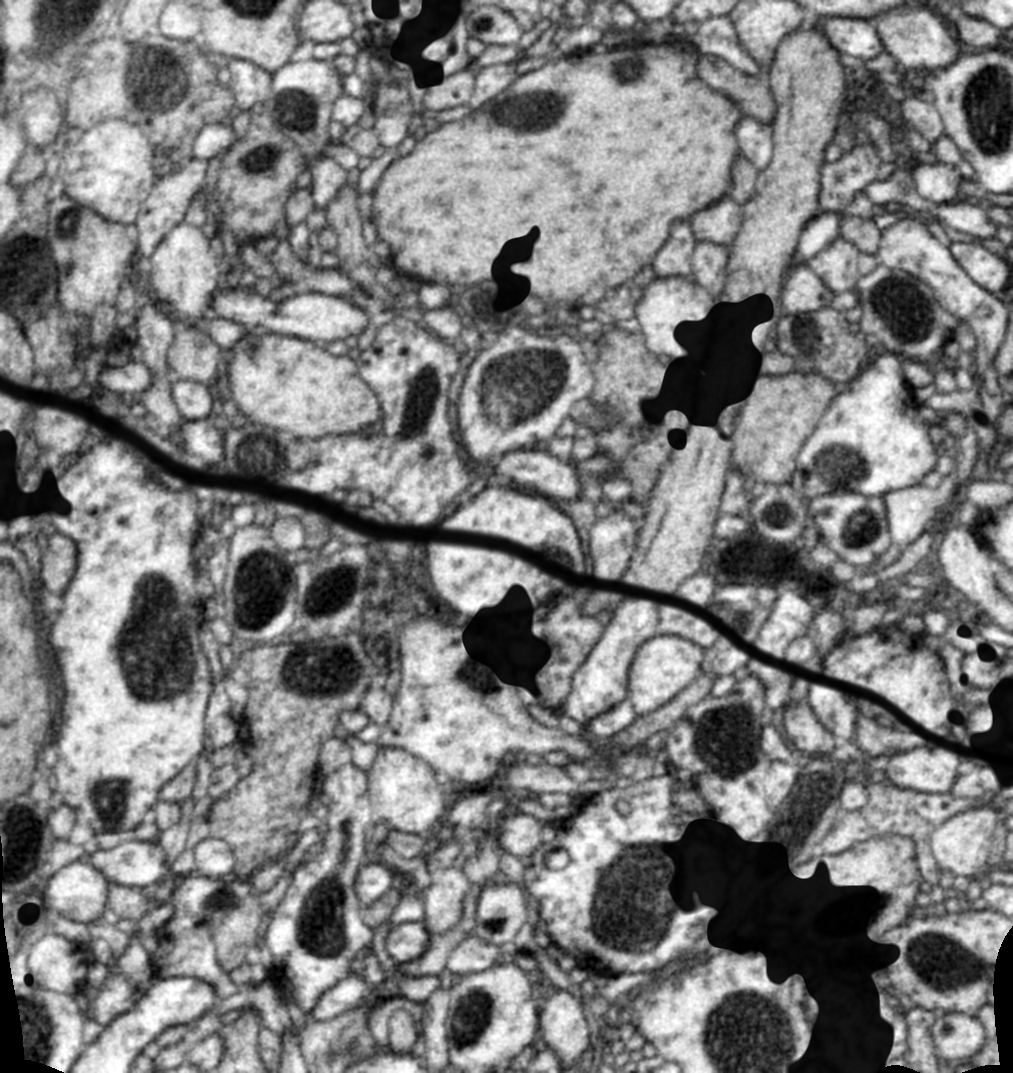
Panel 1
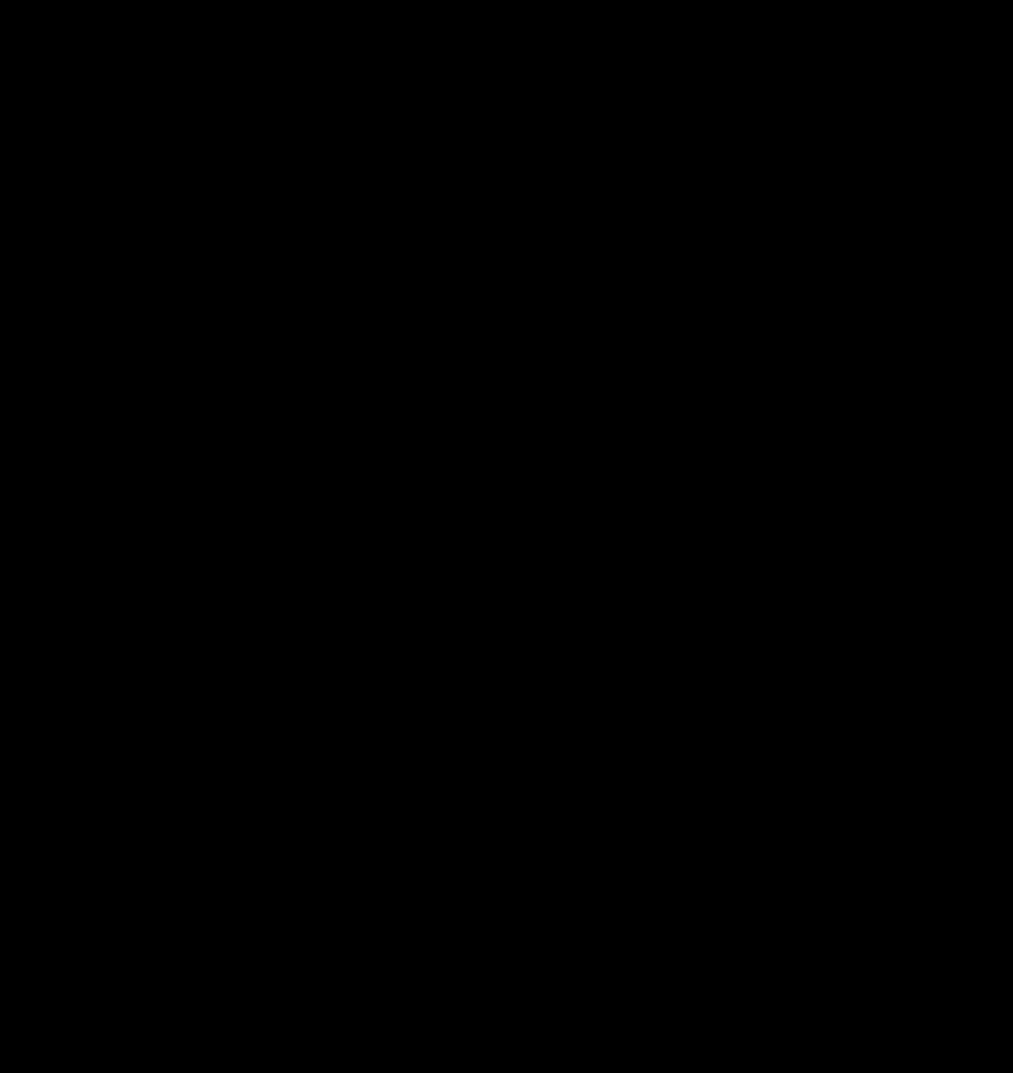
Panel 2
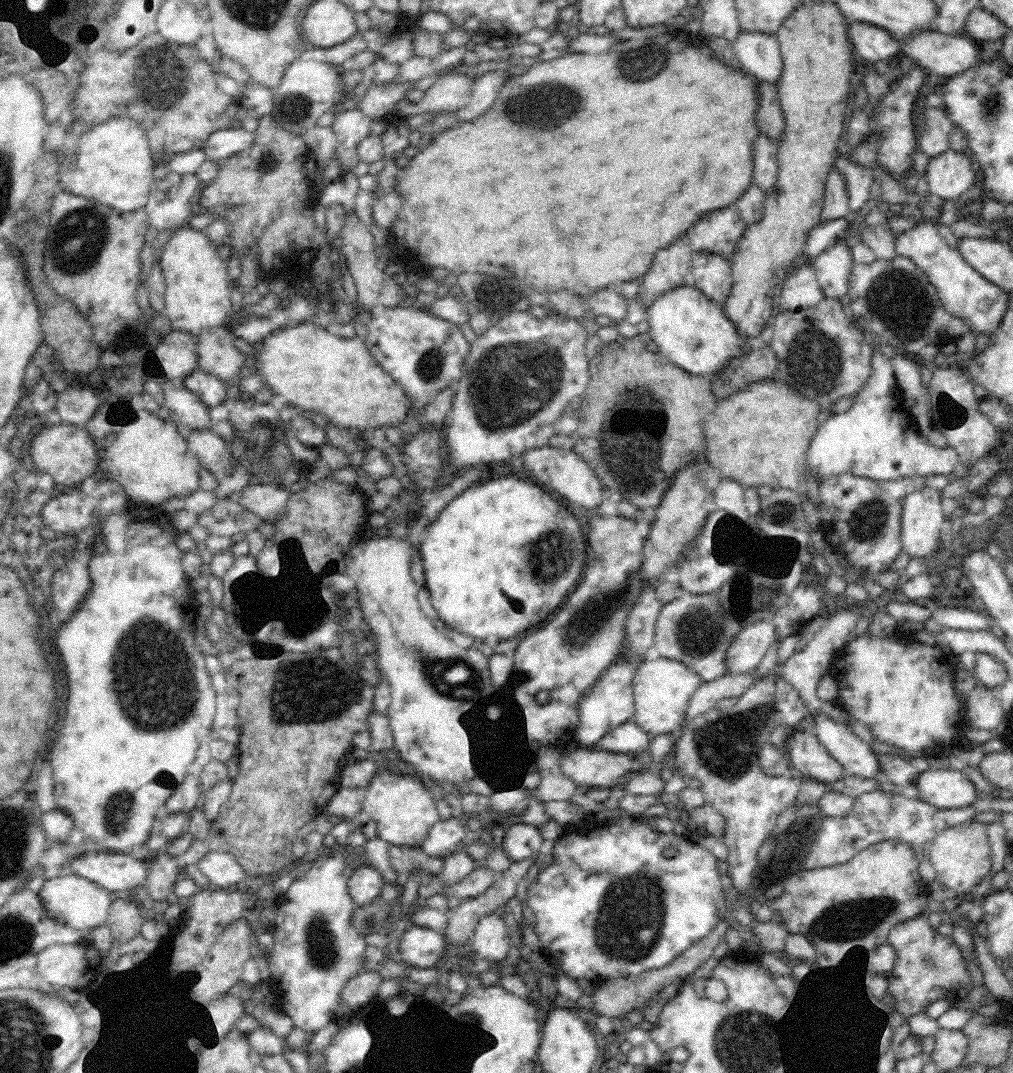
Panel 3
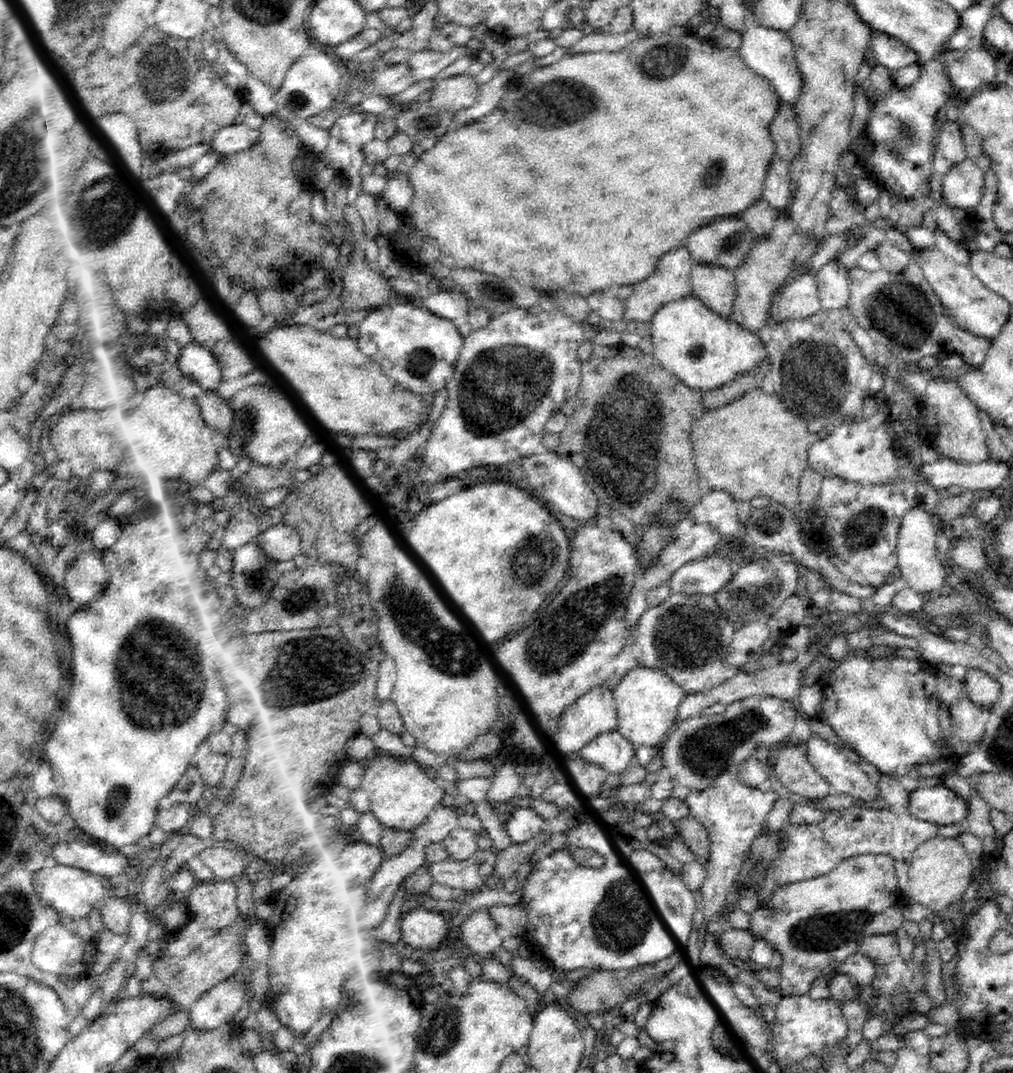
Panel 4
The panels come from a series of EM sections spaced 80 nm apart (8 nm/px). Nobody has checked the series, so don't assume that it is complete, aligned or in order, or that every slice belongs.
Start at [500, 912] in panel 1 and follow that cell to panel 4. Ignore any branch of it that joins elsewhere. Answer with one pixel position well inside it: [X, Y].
[481, 935]

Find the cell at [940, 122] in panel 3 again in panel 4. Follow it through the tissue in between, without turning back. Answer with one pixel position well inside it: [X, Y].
[950, 149]

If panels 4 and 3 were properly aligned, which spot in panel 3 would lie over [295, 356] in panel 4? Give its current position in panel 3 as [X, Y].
[310, 357]

